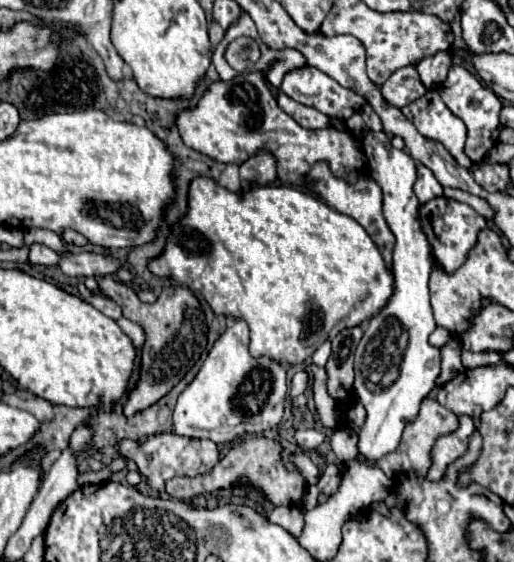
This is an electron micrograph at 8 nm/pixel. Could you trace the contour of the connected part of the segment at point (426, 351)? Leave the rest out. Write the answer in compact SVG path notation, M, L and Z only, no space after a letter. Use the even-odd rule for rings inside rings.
M368 133L362 139L362 145L370 175L384 193L386 223L396 235L392 267L394 293L384 309L366 325L366 331L356 347L352 385L356 401L360 401L368 411L366 423L358 433L358 449L368 459L380 459L400 445L404 419L414 419L422 399L434 389L436 377L440 375L440 355L438 349L428 343L430 333L436 329L428 295L428 279L434 263L430 245L426 243L418 223L420 203L414 199L412 191L416 179L416 161L406 151L394 149L386 133Z

